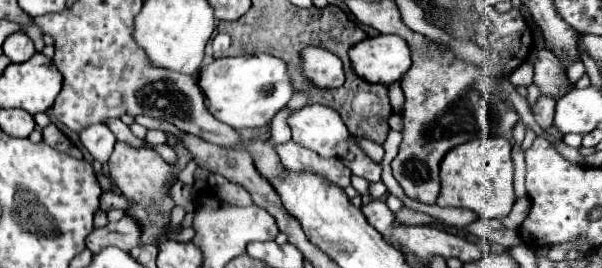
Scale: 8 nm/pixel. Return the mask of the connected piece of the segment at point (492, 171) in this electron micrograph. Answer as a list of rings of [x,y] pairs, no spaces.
[[[507,137],[475,139],[453,147],[441,161],[441,193],[437,205],[471,209],[483,219],[507,217],[515,203],[511,149],[513,145]]]

